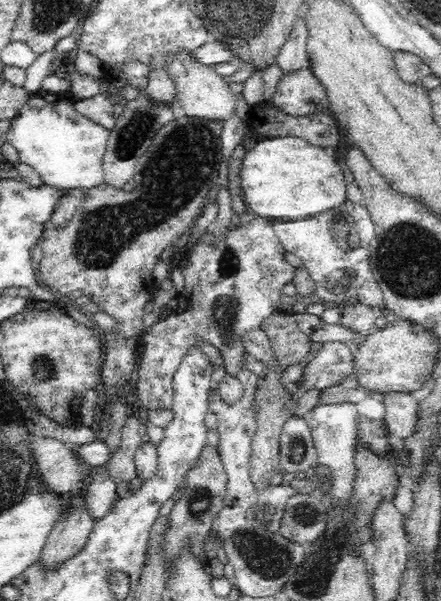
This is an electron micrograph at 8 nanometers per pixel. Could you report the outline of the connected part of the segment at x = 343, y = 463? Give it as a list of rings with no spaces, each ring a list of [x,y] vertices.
[[[340,403],[339,405],[321,406],[310,409],[305,413],[304,419],[310,426],[310,432],[313,438],[314,447],[317,451],[316,464],[328,465],[334,472],[334,481],[332,481],[332,494],[334,500],[347,496],[353,480],[353,457],[358,453],[356,443],[358,435],[356,434],[356,422],[358,417],[356,405],[351,403]]]

